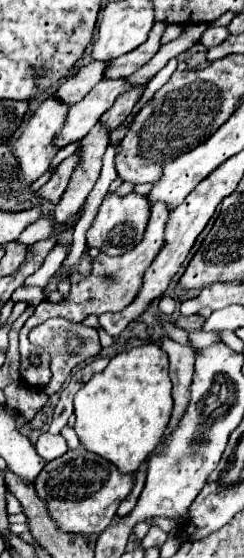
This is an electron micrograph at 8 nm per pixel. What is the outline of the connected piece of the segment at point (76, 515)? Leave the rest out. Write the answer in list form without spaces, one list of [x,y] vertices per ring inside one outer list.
[[[80,445],[78,449],[70,449],[62,457],[48,461],[36,477],[34,489],[38,497],[46,501],[48,515],[60,531],[90,535],[102,533],[112,523],[120,501],[132,491],[132,475],[118,473],[110,461]]]

